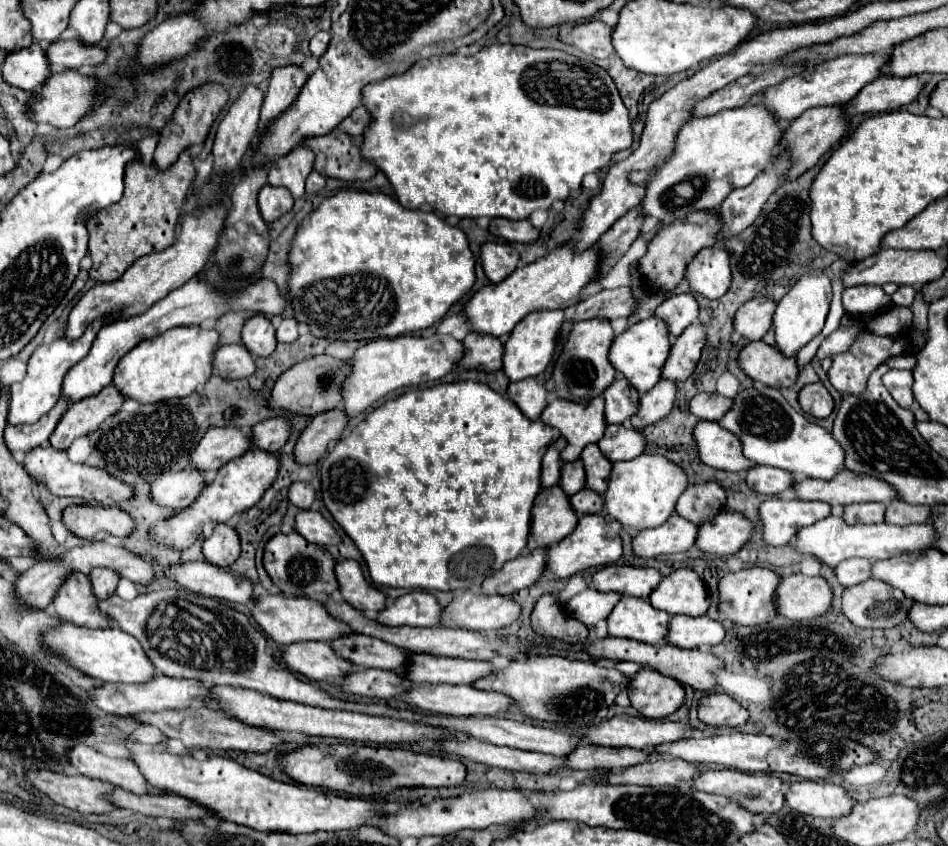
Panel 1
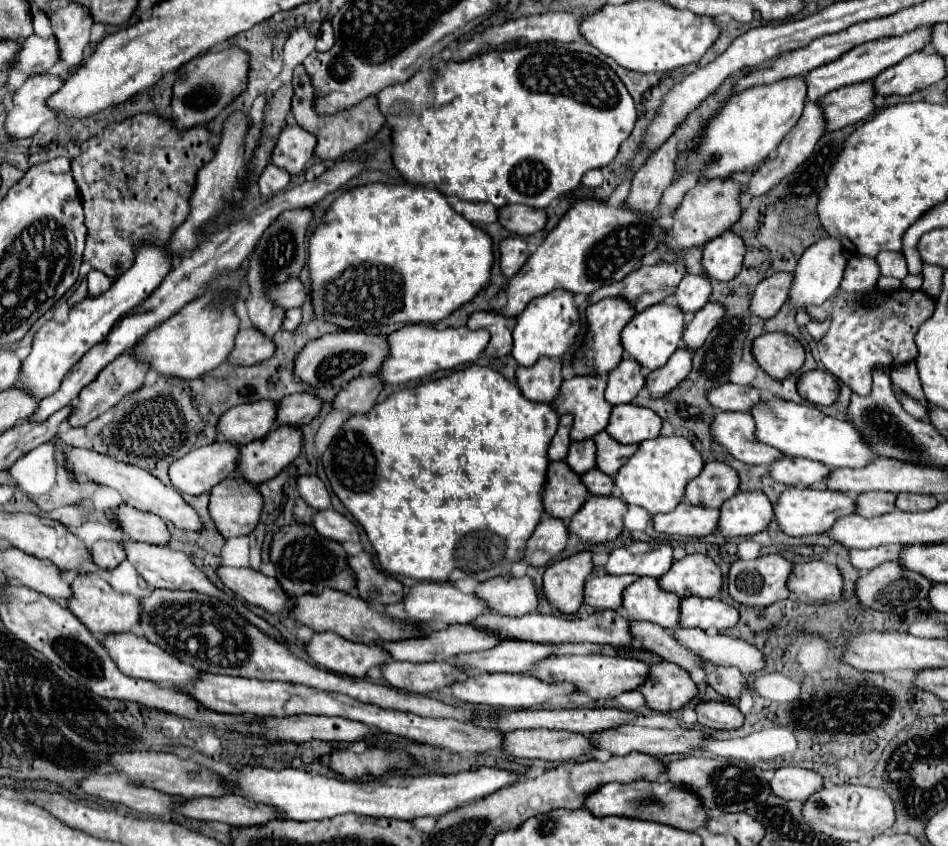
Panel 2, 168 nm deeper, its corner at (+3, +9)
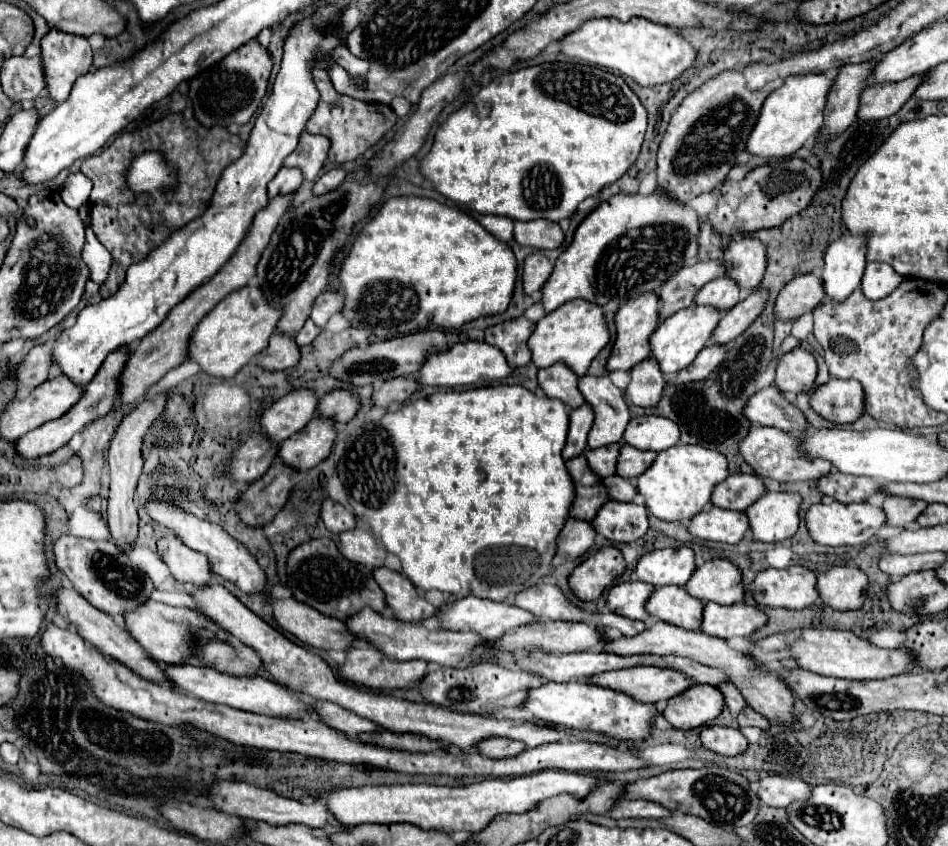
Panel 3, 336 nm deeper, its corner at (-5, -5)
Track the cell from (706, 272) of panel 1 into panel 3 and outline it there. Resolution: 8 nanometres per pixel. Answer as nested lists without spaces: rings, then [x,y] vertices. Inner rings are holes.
[[[753,236],[733,238],[723,256],[725,268],[741,288],[757,288],[767,268],[767,252],[761,240]]]

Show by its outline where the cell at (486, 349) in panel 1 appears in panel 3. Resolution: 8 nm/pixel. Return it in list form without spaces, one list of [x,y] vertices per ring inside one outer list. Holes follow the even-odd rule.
[[[519,316],[515,320],[507,320],[503,324],[487,328],[485,342],[497,346],[511,366],[525,366],[531,360],[527,340],[533,332],[533,326],[535,322],[527,320],[525,316]]]

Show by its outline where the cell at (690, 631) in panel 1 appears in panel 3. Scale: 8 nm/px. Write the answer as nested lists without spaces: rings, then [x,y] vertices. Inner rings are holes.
[[[707,602],[703,610],[701,630],[709,636],[727,640],[733,636],[751,636],[757,628],[763,628],[765,624],[767,614],[757,606],[749,604],[721,606],[717,602]]]

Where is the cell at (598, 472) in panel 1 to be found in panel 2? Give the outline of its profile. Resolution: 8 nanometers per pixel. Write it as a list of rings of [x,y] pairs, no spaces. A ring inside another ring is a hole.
[[[605,432],[593,436],[593,442],[597,444],[597,468],[609,476],[613,476],[621,468],[621,464],[625,464],[625,460],[629,460],[629,456],[633,456],[633,452],[637,450],[637,444],[623,446],[611,440],[611,436],[607,436]]]

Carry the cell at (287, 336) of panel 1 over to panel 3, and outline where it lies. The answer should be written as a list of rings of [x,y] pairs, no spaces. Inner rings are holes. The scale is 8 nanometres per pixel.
[[[307,320],[307,322],[305,322],[305,326],[301,328],[301,332],[295,336],[295,340],[297,340],[297,344],[299,344],[299,346],[305,346],[305,344],[313,342],[319,334],[321,334],[321,328],[319,328],[319,326],[315,326],[315,322],[313,322],[313,320]]]

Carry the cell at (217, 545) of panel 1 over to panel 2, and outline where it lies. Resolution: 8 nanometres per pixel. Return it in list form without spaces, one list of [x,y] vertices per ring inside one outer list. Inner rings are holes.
[[[227,478],[211,490],[209,514],[219,534],[227,540],[245,536],[257,526],[261,504],[263,500],[257,486],[243,478]]]

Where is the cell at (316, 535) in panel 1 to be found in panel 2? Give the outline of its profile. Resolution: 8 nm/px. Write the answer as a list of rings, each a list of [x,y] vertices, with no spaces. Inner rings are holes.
[[[333,508],[315,512],[313,518],[311,518],[311,524],[313,524],[313,528],[315,528],[321,536],[331,538],[331,540],[335,540],[335,542],[345,542],[345,540],[359,542],[357,526],[355,526],[349,518],[345,518],[343,514],[335,512]]]

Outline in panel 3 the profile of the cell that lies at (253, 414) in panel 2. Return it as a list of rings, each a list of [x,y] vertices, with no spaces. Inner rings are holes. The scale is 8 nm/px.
[[[293,390],[285,394],[265,410],[261,418],[263,432],[275,442],[291,438],[295,432],[303,430],[311,418],[315,418],[317,402],[319,398],[313,390]]]

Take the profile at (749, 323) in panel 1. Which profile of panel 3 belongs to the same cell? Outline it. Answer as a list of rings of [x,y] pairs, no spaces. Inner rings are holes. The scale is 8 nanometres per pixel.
[[[819,274],[795,276],[777,296],[775,316],[779,320],[795,320],[825,300]]]

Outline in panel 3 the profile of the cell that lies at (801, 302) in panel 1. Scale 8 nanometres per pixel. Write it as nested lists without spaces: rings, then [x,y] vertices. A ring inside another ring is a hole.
[[[843,234],[833,240],[825,254],[823,284],[831,300],[845,300],[863,278],[865,270],[865,238],[867,234]]]

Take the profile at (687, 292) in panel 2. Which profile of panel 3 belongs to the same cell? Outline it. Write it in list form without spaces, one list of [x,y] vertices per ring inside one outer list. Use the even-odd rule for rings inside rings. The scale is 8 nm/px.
[[[723,276],[723,278],[717,278],[717,280],[705,284],[697,292],[695,304],[709,304],[719,310],[729,310],[739,300],[741,300],[741,288],[737,286],[737,282],[733,282],[733,278],[729,278],[729,276]]]

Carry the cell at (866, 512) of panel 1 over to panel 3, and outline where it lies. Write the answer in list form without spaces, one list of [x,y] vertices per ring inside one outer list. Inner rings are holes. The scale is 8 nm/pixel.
[[[885,496],[883,510],[887,514],[887,524],[891,526],[909,526],[917,520],[917,516],[927,508],[927,502],[915,498],[901,498],[901,496]]]

